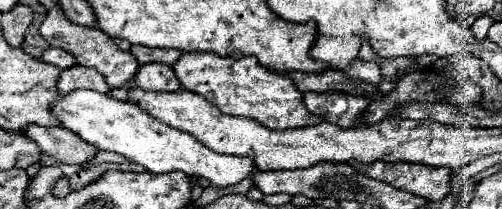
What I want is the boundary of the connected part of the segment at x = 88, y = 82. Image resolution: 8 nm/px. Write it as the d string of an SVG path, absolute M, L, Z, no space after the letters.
M81 64L61 70L57 88L61 94L67 94L71 90L79 90L79 88L87 88L87 90L95 90L95 92L109 92L111 90L99 72L95 72L93 68L81 66Z

